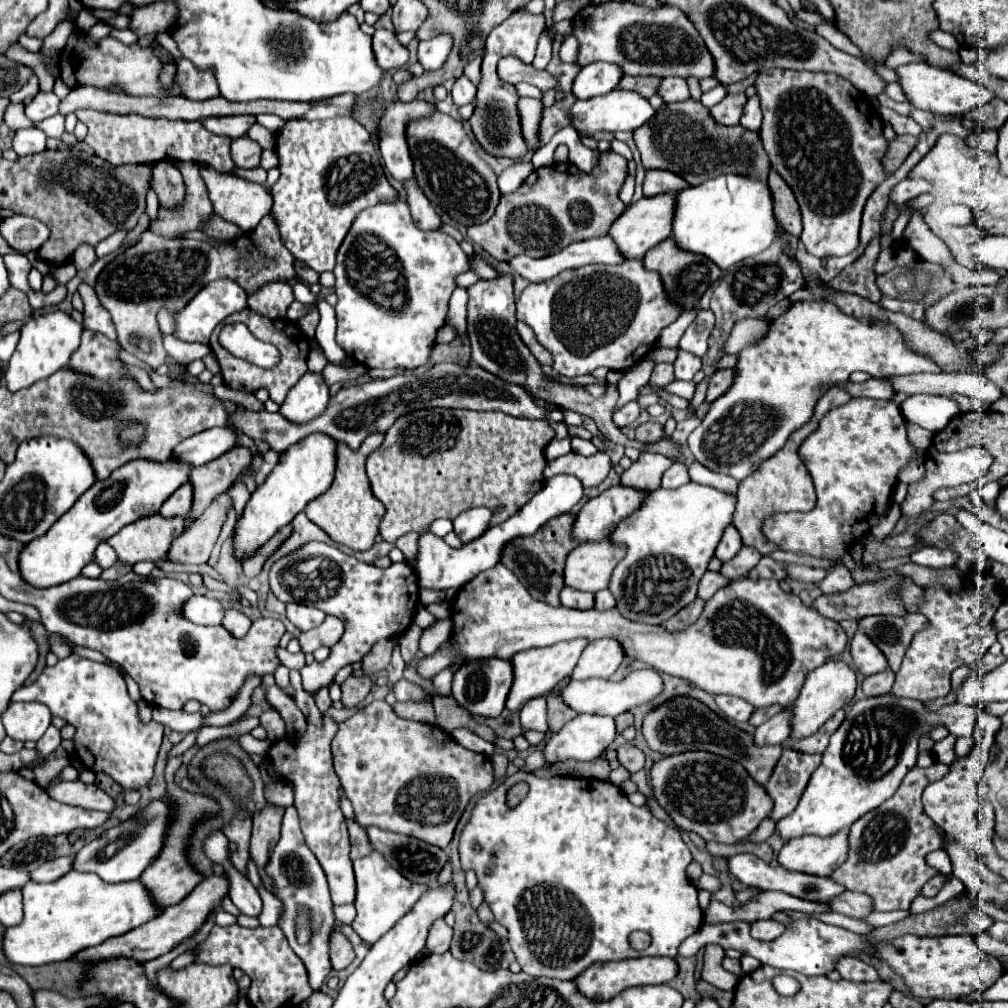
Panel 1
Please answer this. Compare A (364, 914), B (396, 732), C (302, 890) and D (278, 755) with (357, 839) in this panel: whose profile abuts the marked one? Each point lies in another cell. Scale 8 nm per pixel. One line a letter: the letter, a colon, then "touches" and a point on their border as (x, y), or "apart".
A: touches (362, 856)
B: touches (360, 824)
C: apart
D: touches (349, 839)

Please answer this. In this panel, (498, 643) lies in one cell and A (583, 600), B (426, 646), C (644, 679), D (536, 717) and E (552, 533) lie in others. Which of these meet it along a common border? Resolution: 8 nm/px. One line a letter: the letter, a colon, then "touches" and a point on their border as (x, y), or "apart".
A: touches (576, 608)
B: touches (451, 630)
C: touches (653, 668)
D: apart
E: touches (526, 588)

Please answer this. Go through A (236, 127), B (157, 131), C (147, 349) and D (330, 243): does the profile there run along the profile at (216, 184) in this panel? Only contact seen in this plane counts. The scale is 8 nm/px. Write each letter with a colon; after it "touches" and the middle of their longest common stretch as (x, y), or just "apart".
A: apart
B: touches (214, 168)
C: touches (257, 224)
D: touches (272, 199)

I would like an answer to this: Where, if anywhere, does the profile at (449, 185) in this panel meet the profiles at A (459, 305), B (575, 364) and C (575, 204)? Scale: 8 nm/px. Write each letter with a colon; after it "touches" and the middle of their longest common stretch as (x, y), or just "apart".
A: apart
B: apart
C: touches (488, 219)

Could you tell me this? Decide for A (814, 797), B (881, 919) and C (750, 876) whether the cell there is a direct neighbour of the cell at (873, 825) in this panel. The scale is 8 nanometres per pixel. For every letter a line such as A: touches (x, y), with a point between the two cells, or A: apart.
A: touches (884, 801)
B: touches (890, 911)
C: touches (838, 881)

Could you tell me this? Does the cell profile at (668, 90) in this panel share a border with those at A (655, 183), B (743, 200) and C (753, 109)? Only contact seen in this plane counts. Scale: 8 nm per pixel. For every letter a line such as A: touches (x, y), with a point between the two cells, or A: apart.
A: apart
B: apart
C: apart

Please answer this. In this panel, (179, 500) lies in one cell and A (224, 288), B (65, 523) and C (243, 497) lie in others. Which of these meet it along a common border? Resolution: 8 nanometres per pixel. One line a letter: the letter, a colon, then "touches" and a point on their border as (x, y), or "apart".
A: apart
B: touches (172, 494)
C: apart

